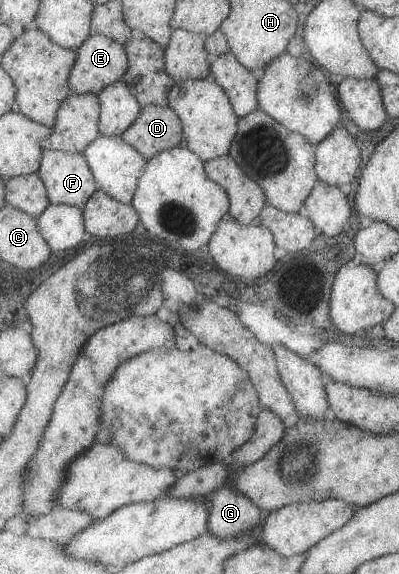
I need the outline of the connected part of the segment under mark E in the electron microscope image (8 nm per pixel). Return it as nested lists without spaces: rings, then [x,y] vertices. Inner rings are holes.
[[[93,33],[77,50],[78,58],[70,73],[70,85],[75,94],[97,93],[123,80],[130,61],[124,44]]]

